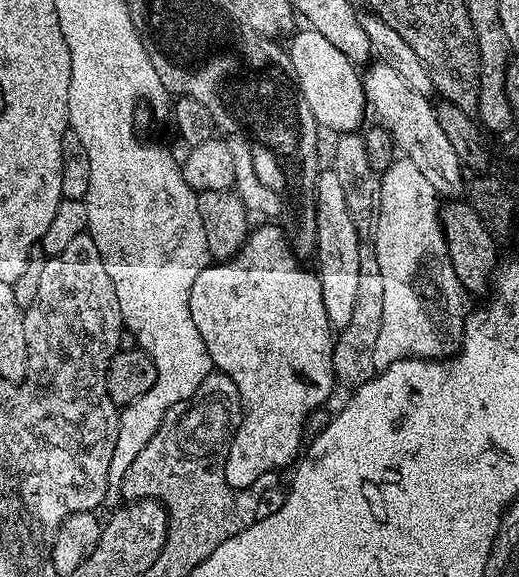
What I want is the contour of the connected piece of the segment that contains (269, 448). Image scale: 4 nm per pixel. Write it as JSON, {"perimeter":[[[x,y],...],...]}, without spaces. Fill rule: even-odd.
{"perimeter":[[[266,222],[263,228],[258,228],[247,235],[246,241],[242,243],[242,249],[237,256],[232,256],[228,260],[221,262],[211,262],[206,265],[206,269],[192,282],[192,294],[190,295],[190,309],[192,310],[192,322],[196,322],[196,330],[200,330],[200,338],[204,338],[204,346],[208,346],[211,365],[217,371],[222,372],[232,382],[236,382],[236,390],[240,390],[242,399],[242,421],[234,431],[234,437],[230,443],[230,449],[226,455],[226,481],[228,486],[239,490],[250,488],[260,478],[269,472],[277,473],[278,468],[289,469],[291,465],[299,459],[300,449],[303,447],[302,427],[310,412],[323,407],[325,401],[330,396],[330,391],[336,388],[334,379],[334,367],[332,366],[332,354],[334,353],[335,333],[328,322],[328,314],[324,310],[324,298],[322,297],[322,287],[318,281],[317,271],[301,268],[299,257],[294,255],[293,248],[290,247],[289,239],[281,227],[277,228],[274,222]]]}

